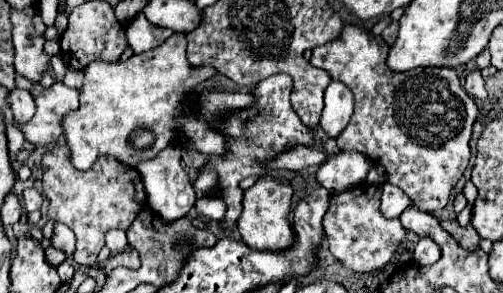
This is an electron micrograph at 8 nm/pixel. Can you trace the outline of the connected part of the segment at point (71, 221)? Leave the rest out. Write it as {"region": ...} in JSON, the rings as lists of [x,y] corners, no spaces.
{"region":[[[57,144],[49,148],[49,152],[43,156],[43,194],[49,198],[49,218],[55,218],[57,222],[67,224],[75,236],[77,236],[77,250],[73,254],[75,264],[79,266],[93,266],[97,262],[99,250],[105,246],[105,232],[111,228],[127,230],[135,216],[145,206],[145,190],[141,176],[135,168],[115,162],[111,156],[99,156],[97,164],[89,170],[77,170],[71,164],[71,152],[67,144]]]}

